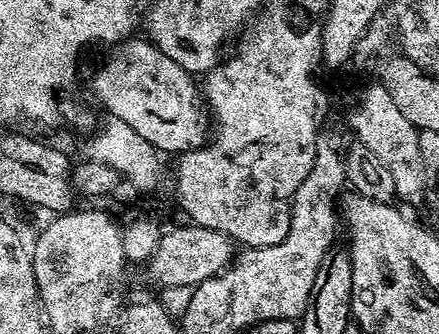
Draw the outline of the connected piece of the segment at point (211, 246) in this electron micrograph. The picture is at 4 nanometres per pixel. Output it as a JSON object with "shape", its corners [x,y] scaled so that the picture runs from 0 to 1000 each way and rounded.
{"shape":[[[442,668],[399,680],[364,707],[349,763],[335,784],[339,829],[369,862],[453,853],[472,832],[485,832],[533,778],[535,734],[513,701],[462,683]]]}

